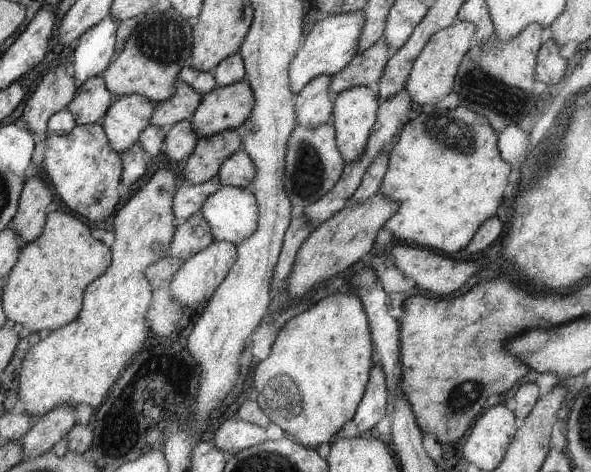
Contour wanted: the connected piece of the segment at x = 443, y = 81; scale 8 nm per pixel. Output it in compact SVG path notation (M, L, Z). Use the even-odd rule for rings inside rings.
M457 21L452 27L436 32L414 60L405 90L412 102L422 107L432 107L447 96L456 84L456 74L462 58L475 46L474 34L479 29L469 21Z

